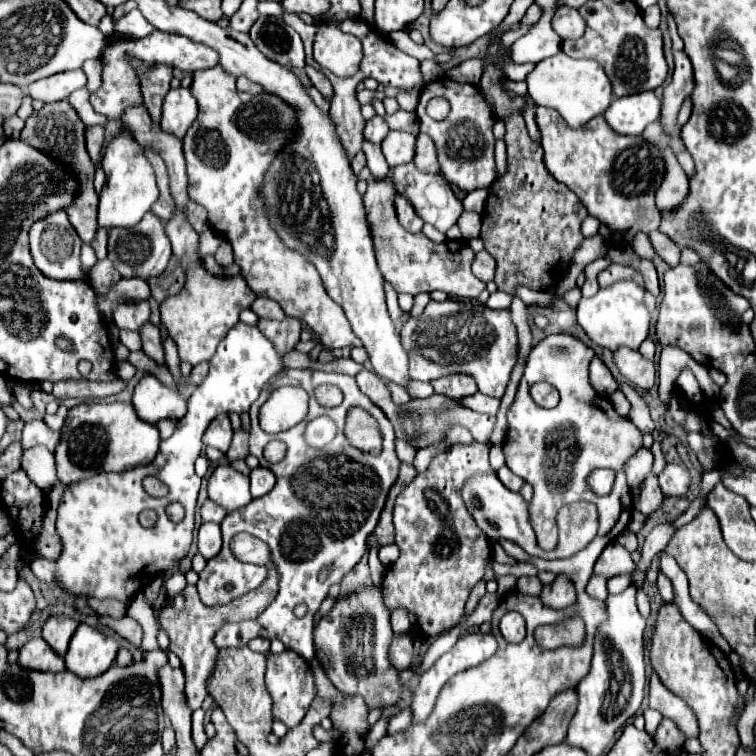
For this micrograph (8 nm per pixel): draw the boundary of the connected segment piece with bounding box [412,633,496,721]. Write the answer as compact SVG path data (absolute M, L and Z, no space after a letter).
M470 633L470 635L464 635L456 641L456 645L444 653L424 675L422 675L422 681L420 685L416 687L416 693L414 693L414 699L412 699L412 711L414 711L414 719L412 721L426 721L428 713L432 711L432 705L440 693L440 689L444 687L446 681L450 681L452 675L468 669L468 667L474 667L478 663L482 663L484 659L492 657L496 651L496 639L492 633Z

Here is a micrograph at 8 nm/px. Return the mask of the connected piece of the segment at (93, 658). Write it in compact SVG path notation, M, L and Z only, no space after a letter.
M80 623L64 655L66 669L78 677L102 675L114 665L116 651L118 643L112 637Z

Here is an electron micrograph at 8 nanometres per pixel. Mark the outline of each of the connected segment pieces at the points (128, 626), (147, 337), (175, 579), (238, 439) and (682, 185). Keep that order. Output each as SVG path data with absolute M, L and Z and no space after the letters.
M98 617L98 619L100 619L102 625L110 627L112 631L116 631L120 637L124 637L126 641L130 641L132 645L136 645L136 647L144 653L144 649L142 649L142 645L140 645L140 641L142 641L142 627L140 627L132 617L124 617L124 619Z
M146 321L146 325L142 325L142 329L140 329L140 337L142 337L144 353L148 357L152 357L154 361L158 361L160 365L164 365L164 349L162 349L158 327L152 325L150 321Z
M172 573L172 575L166 579L166 583L164 583L166 597L168 597L168 599L176 597L184 587L186 587L186 579L184 579L184 575L182 575L182 573Z
M240 427L236 433L234 433L234 439L232 439L232 445L230 449L226 451L226 457L230 461L234 459L244 459L248 455L248 431L244 427Z
M670 147L664 149L664 165L666 165L666 173L664 179L656 191L656 205L658 209L674 209L676 205L680 205L688 193L688 177L684 173L684 169L680 167L680 163L676 161L676 155Z

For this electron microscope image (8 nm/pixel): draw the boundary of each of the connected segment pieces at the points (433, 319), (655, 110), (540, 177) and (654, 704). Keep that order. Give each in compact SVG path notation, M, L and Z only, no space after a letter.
M430 301L420 317L410 317L402 331L400 341L408 351L410 379L434 381L452 373L468 373L476 379L480 393L500 399L516 365L518 341L516 329L506 309L494 311L482 303L460 301Z
M644 91L614 99L606 109L604 119L620 135L642 135L646 125L658 121L660 105L662 103L654 95L654 91Z
M512 113L506 117L506 149L508 149L508 173L500 177L492 187L490 187L490 197L486 201L484 213L482 213L482 233L480 237L484 239L484 247L488 253L496 259L496 285L500 291L508 295L516 295L516 287L524 285L528 289L544 291L554 287L564 273L568 271L574 251L582 243L582 233L580 225L584 217L588 217L586 207L578 201L578 197L562 183L558 183L554 177L544 167L542 161L542 149L536 141L530 139L524 117L520 113Z
M652 675L652 679L650 679L650 707L660 711L662 717L672 719L684 735L696 735L698 733L696 717L690 711L690 707L686 705L686 701L668 693L668 689L662 687L662 683L656 675Z

